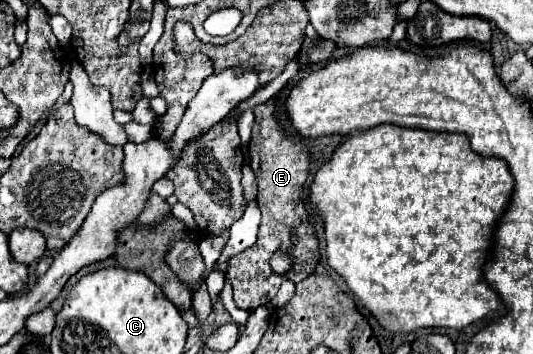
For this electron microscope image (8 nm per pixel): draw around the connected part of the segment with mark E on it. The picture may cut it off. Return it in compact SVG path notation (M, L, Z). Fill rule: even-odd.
M274 100L256 106L254 116L256 122L252 128L252 140L248 150L250 150L250 168L258 184L256 204L262 212L262 222L256 244L240 254L234 254L228 260L226 270L226 282L230 282L232 286L234 304L246 312L270 304L282 280L294 278L294 282L300 282L308 278L318 264L318 240L314 228L308 222L308 212L302 204L302 186L308 178L308 148L302 146L300 142L294 142L292 134L282 124L278 124L274 116ZM276 252L294 258L292 268L284 274L276 274L270 268L270 260L274 258Z

